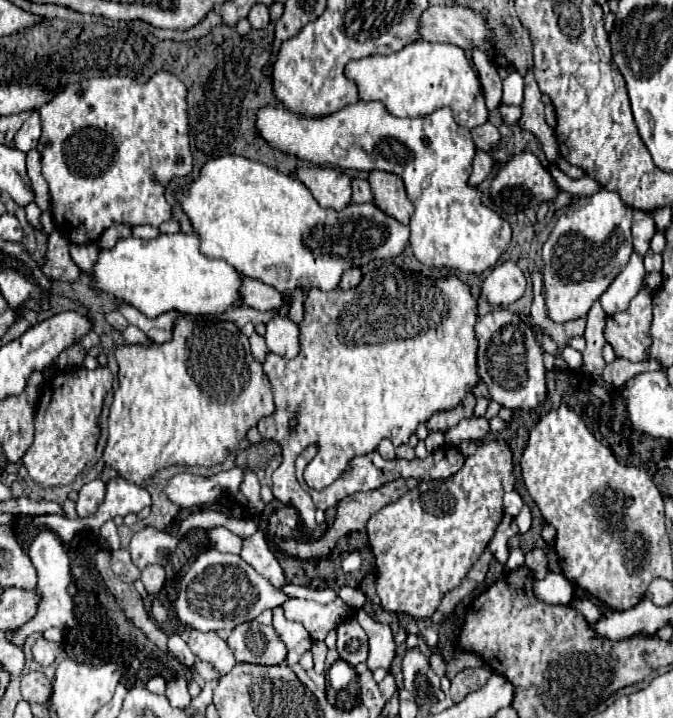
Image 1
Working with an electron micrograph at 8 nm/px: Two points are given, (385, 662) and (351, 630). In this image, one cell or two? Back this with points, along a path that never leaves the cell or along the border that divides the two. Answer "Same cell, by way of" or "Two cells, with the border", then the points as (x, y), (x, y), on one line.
Two cells, with the border (355, 615), (357, 621), (359, 622), (359, 625), (361, 625), (361, 627), (365, 630), (365, 633), (368, 635), (369, 638), (369, 652), (366, 663)

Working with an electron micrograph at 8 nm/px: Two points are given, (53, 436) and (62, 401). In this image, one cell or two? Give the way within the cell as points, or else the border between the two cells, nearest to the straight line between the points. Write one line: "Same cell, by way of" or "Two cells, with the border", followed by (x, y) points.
Same cell, by way of (48, 417)

